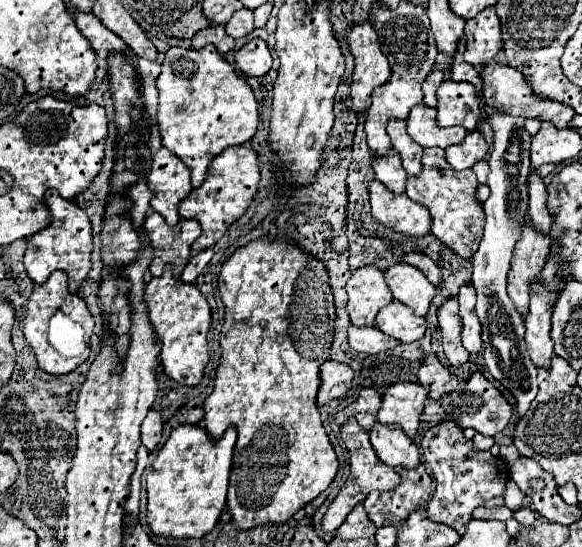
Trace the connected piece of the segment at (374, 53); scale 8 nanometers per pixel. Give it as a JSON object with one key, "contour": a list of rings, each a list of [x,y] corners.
{"contour":[[[370,22],[354,24],[348,34],[348,48],[354,56],[354,72],[350,84],[350,98],[356,112],[364,112],[370,106],[370,94],[376,86],[390,78],[390,66],[380,50],[378,35]]]}

